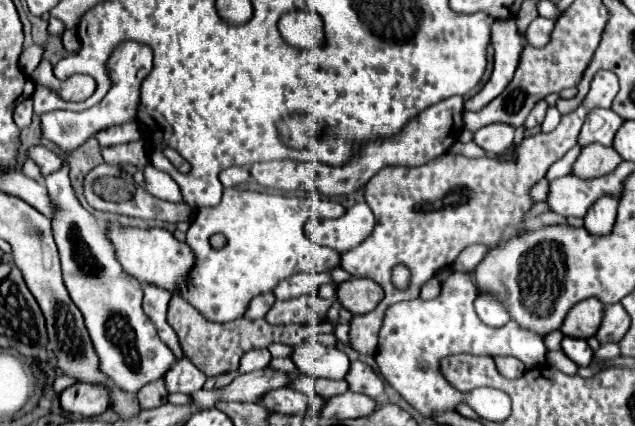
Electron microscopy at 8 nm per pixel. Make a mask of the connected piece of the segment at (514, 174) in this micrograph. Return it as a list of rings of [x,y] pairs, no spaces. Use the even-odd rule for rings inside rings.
[[[598,72],[592,80],[590,92],[584,98],[584,102],[568,116],[562,116],[562,122],[558,124],[558,128],[550,134],[536,134],[530,138],[524,138],[522,146],[518,148],[518,162],[502,162],[502,160],[494,160],[494,158],[466,158],[460,154],[444,154],[436,160],[430,160],[424,166],[418,168],[384,168],[380,170],[368,184],[366,184],[366,202],[370,206],[370,210],[376,216],[376,228],[372,232],[370,238],[366,238],[360,248],[352,248],[348,252],[342,254],[342,268],[358,278],[370,278],[374,282],[378,282],[384,290],[384,302],[382,306],[376,306],[372,312],[364,314],[364,316],[354,316],[350,322],[350,346],[354,350],[358,350],[360,354],[374,354],[376,346],[378,346],[378,332],[382,328],[382,320],[384,320],[384,312],[388,310],[388,306],[402,302],[402,300],[414,300],[420,294],[420,286],[430,280],[438,270],[450,266],[456,256],[472,244],[484,244],[486,248],[494,248],[496,244],[502,242],[502,234],[508,228],[514,228],[518,234],[524,232],[526,228],[522,226],[526,214],[532,208],[532,198],[530,198],[530,190],[536,182],[540,182],[548,168],[560,160],[572,146],[576,146],[578,142],[578,134],[580,128],[586,120],[586,114],[592,108],[598,106],[612,106],[612,100],[616,98],[618,92],[618,78],[612,72]],[[394,266],[406,266],[410,270],[410,286],[406,290],[400,290],[392,284],[392,268]]]

